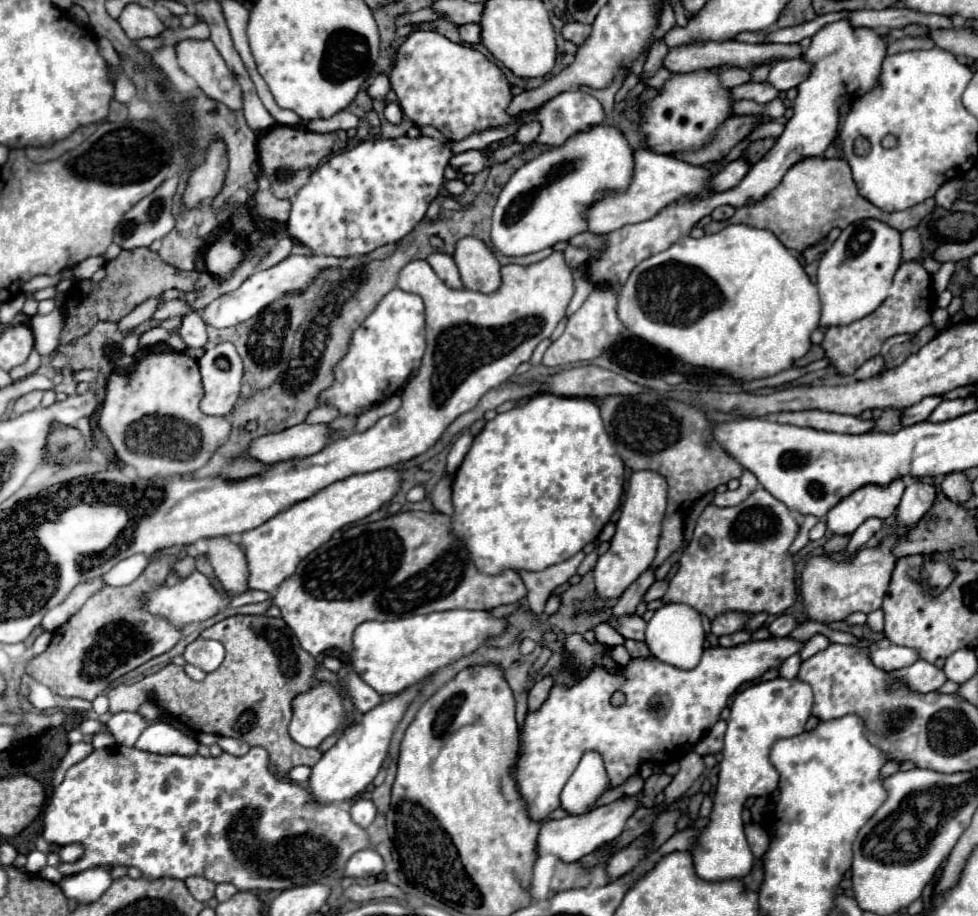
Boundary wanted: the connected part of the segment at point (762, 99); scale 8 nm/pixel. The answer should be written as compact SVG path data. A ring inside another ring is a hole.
M744 83L744 85L732 87L730 97L736 101L752 99L756 103L768 103L778 97L778 91L774 87L770 87L768 83Z

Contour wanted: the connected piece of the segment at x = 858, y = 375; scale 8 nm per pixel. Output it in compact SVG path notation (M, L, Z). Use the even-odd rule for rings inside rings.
M878 355L878 357L872 357L872 359L868 359L868 361L852 375L852 379L856 379L856 381L870 379L870 377L878 375L878 373L882 371L882 367L884 367L884 359L882 359L880 355Z

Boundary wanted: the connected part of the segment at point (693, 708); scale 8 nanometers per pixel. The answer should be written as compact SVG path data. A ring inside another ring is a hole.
M788 637L748 641L734 647L720 647L720 645L708 647L704 649L700 663L690 671L676 669L650 655L650 657L632 659L616 673L610 673L608 669L598 667L598 671L590 671L586 679L572 685L570 689L554 685L548 699L542 703L542 707L526 713L526 719L524 719L524 725L520 727L520 737L518 737L518 757L512 769L518 793L526 801L530 819L544 823L548 815L560 807L560 791L570 779L570 775L574 773L580 757L586 751L598 751L602 755L610 777L610 783L608 783L610 789L622 785L628 777L636 775L644 761L670 763L680 759L680 753L688 753L694 747L694 743L698 743L702 735L708 733L710 727L720 719L720 711L726 707L728 697L732 697L740 685L760 679L768 669L778 669L778 665L790 655L798 653L800 647L802 645L798 641ZM614 691L624 691L626 695L624 705L614 707L610 703L610 697Z

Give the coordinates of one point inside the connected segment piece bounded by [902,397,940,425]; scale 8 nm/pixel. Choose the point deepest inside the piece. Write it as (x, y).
(919, 412)

